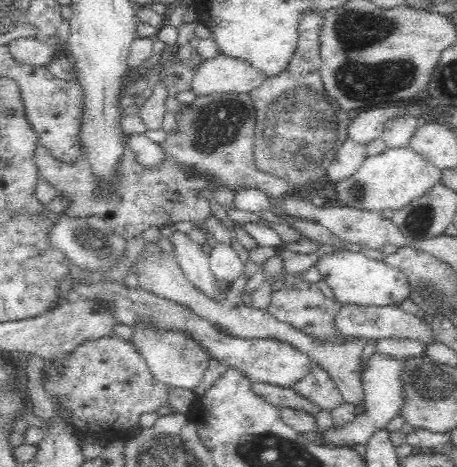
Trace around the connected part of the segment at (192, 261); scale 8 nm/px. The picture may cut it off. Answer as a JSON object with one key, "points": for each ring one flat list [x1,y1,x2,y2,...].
{"points":[[176,231,172,238,173,256,184,271,185,277,199,291,217,301,227,297,227,291,216,289,215,276,210,270,209,256,203,251,201,242]]}

